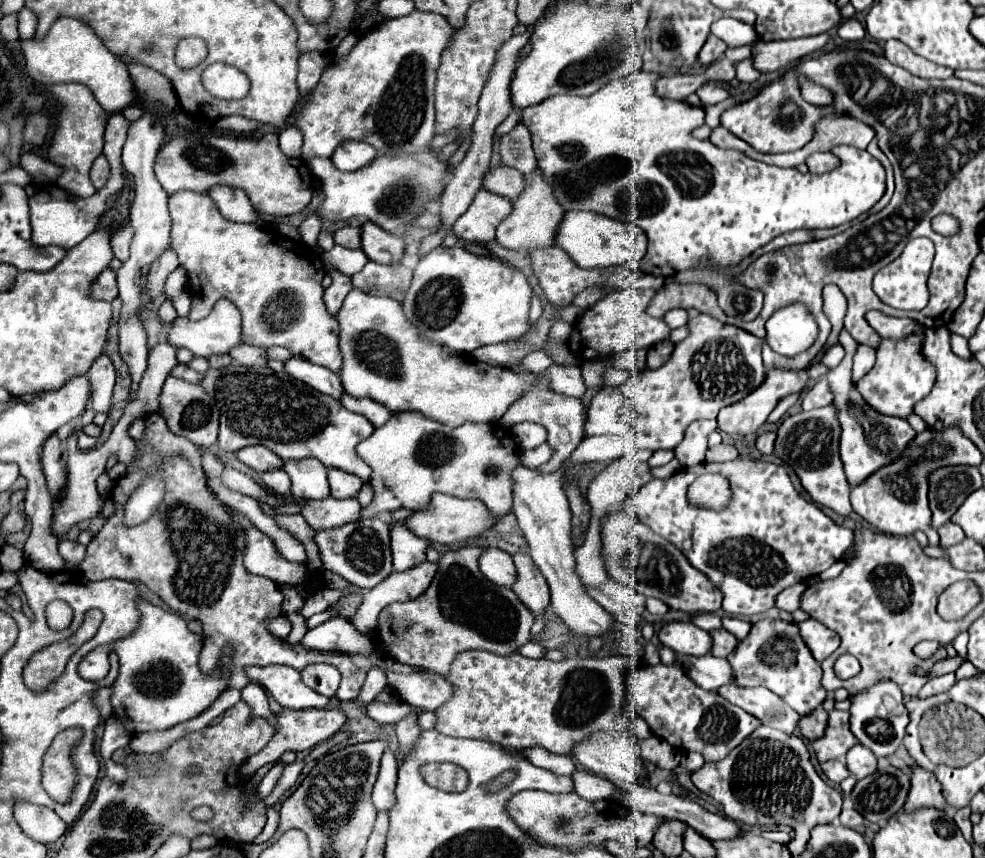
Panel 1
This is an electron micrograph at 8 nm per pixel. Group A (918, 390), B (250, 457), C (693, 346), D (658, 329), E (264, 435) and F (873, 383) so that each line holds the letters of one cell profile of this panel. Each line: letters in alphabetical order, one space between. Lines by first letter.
A F
B
C
D
E

